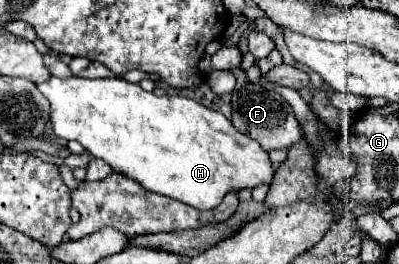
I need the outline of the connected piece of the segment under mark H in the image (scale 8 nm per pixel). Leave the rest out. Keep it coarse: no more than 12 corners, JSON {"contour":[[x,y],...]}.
{"contour":[[120,78],[38,84],[58,138],[212,210],[274,178],[222,112]]}

